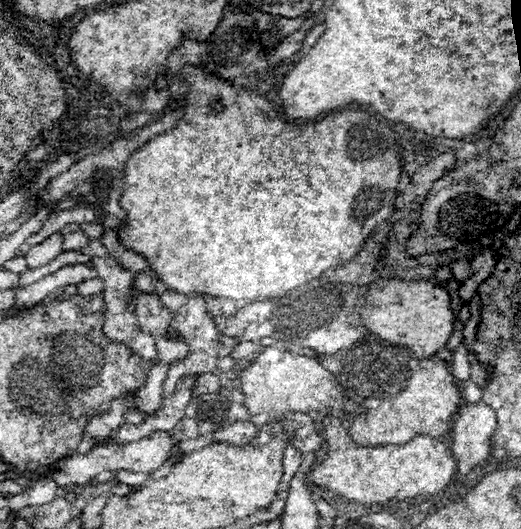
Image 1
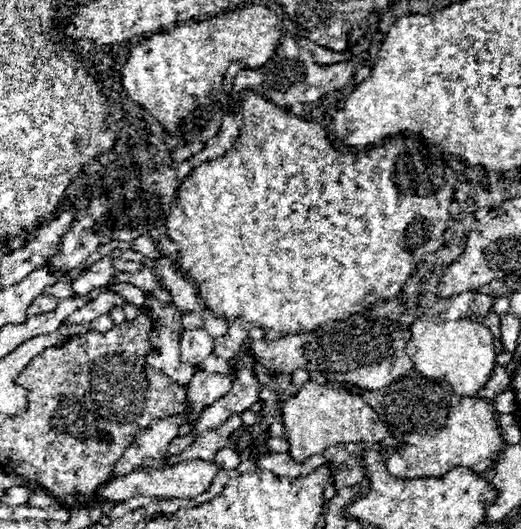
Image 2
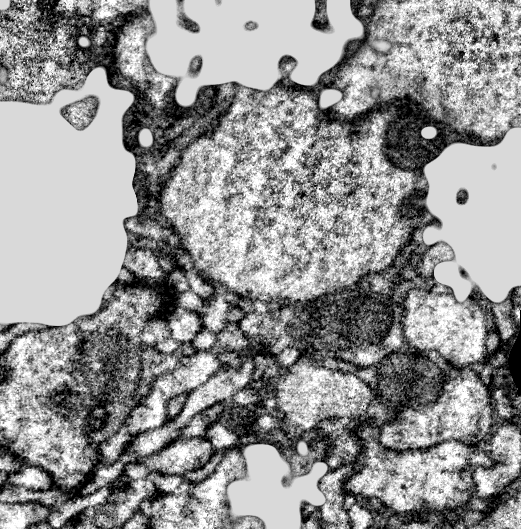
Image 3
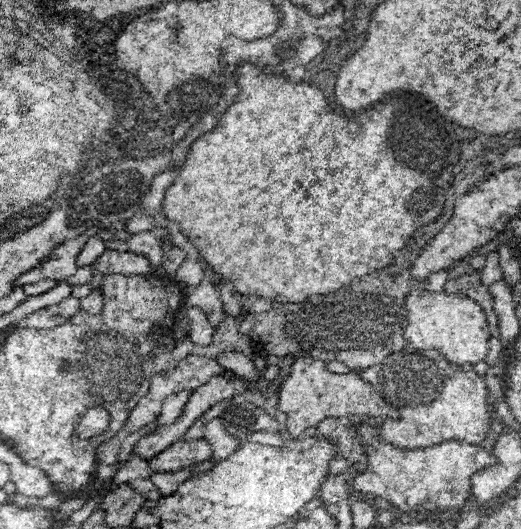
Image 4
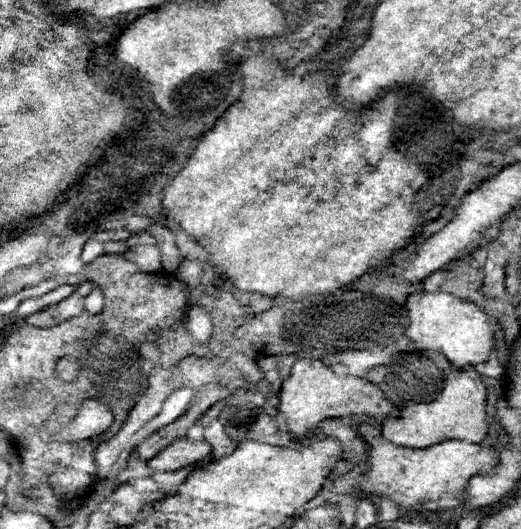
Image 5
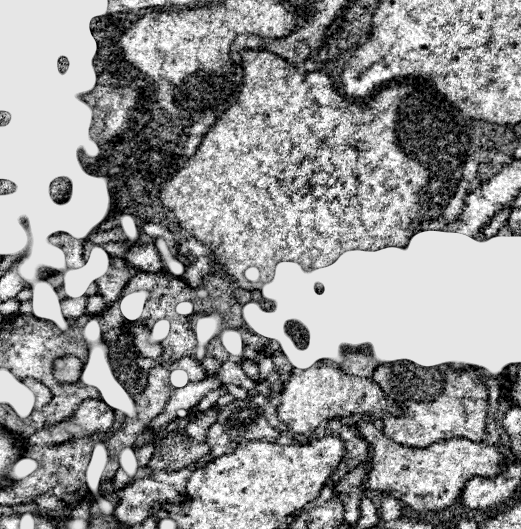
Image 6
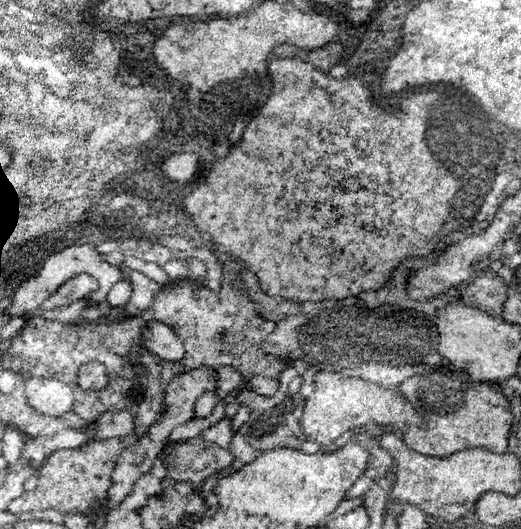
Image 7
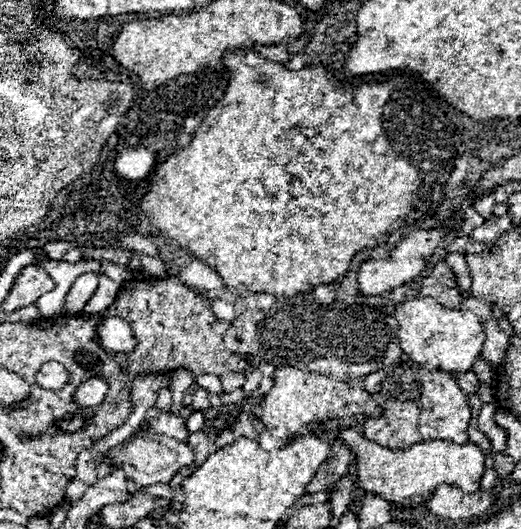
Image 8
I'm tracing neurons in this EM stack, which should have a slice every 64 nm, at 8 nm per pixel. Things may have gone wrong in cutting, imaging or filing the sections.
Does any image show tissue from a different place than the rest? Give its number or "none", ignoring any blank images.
none

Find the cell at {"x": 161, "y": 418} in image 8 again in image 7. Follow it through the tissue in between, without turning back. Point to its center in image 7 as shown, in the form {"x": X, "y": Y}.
{"x": 221, "y": 433}

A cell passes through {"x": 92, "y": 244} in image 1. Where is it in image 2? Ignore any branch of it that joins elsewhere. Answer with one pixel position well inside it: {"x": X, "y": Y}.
{"x": 145, "y": 279}

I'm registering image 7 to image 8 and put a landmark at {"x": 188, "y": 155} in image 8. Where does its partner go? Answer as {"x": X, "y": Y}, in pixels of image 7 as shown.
{"x": 234, "y": 158}

